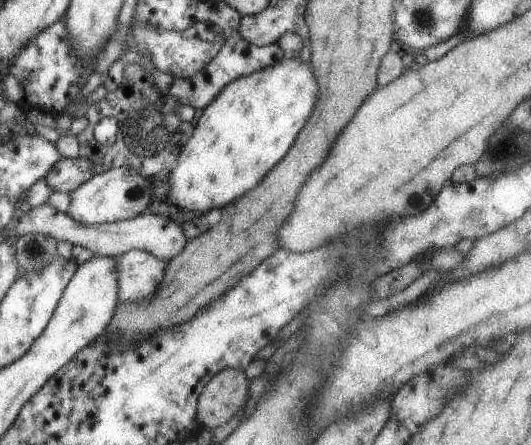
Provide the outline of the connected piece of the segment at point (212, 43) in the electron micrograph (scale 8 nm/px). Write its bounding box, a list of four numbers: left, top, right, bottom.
[121,19,225,80]

